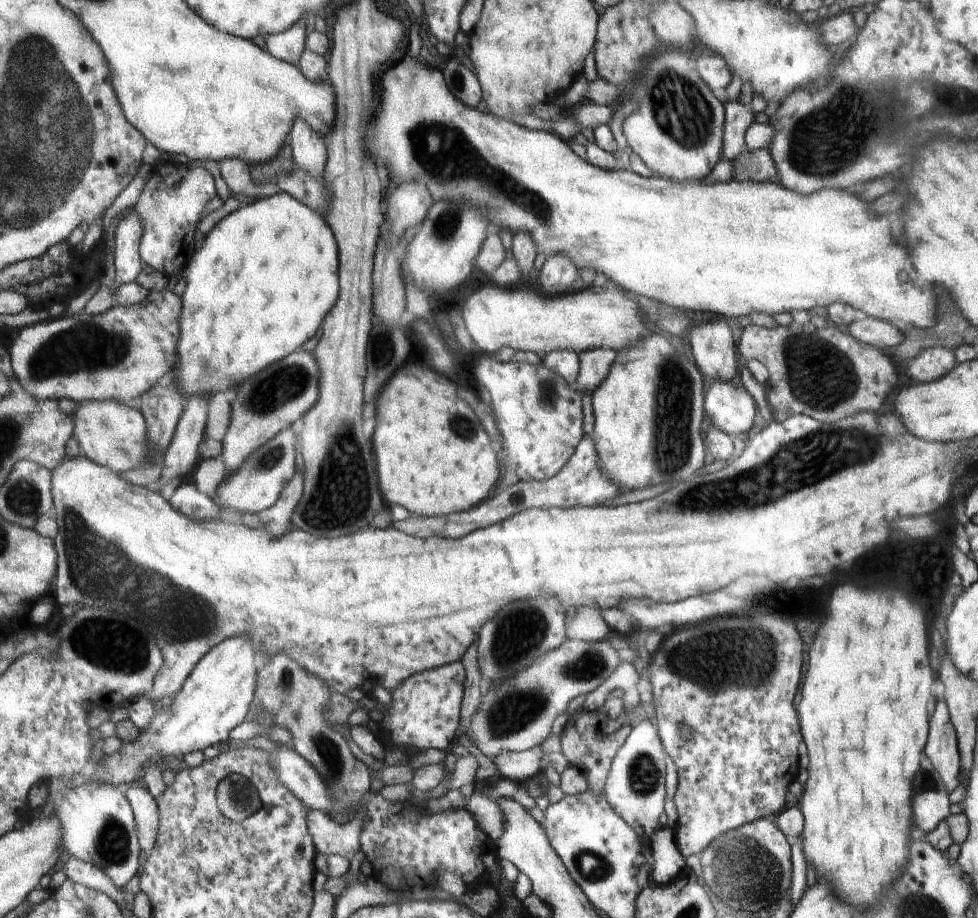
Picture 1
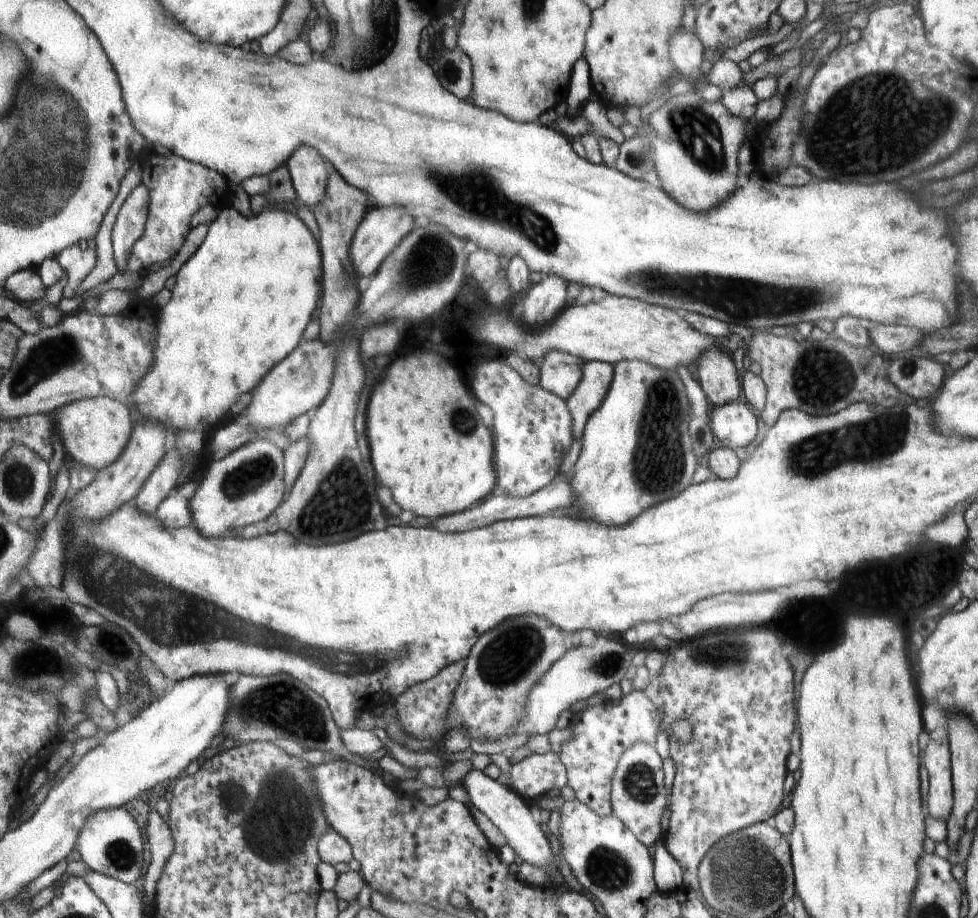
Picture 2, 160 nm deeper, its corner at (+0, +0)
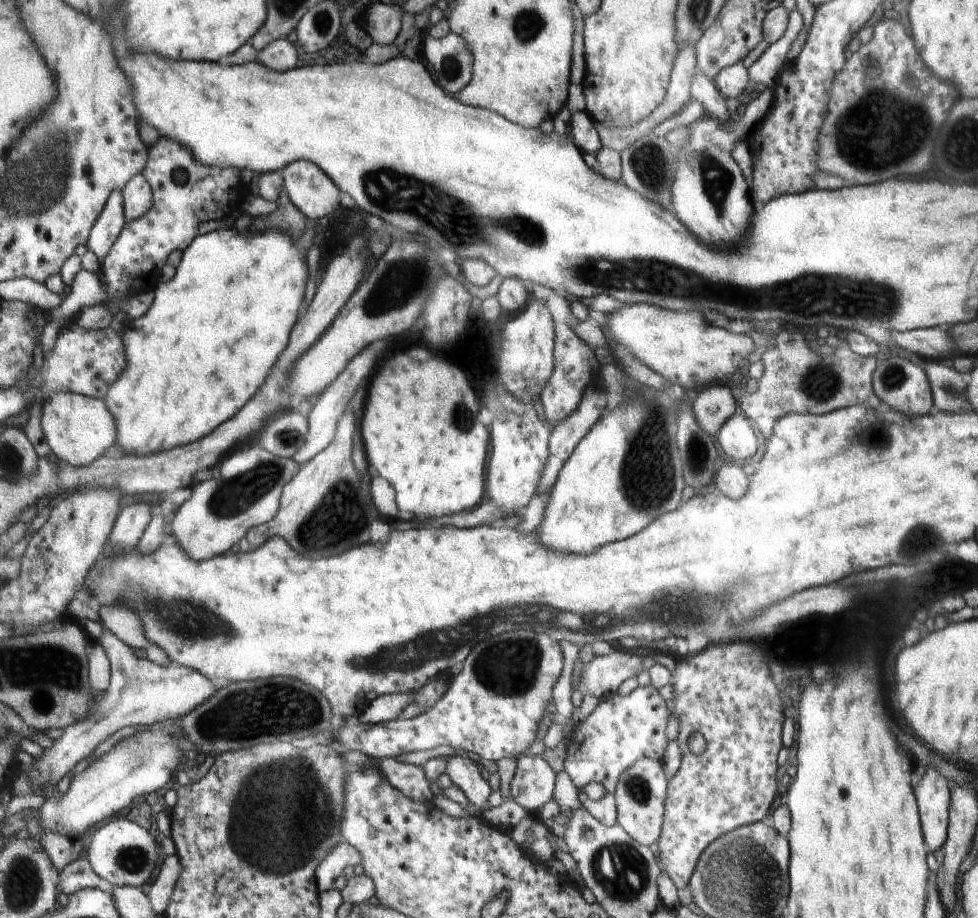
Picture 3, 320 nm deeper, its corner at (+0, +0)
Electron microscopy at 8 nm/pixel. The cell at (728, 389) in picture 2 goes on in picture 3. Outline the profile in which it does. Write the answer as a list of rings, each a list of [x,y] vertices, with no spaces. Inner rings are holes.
[[[712,385],[699,391],[691,404],[694,416],[711,437],[716,437],[736,412],[736,402],[726,385]]]

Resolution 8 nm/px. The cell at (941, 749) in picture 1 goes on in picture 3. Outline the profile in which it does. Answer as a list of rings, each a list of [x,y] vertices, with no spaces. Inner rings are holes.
[[[930,765],[916,788],[916,800],[920,800],[918,807],[923,835],[928,848],[932,850],[940,850],[945,846],[944,842],[947,842],[948,810],[951,810],[948,785],[945,776]]]

